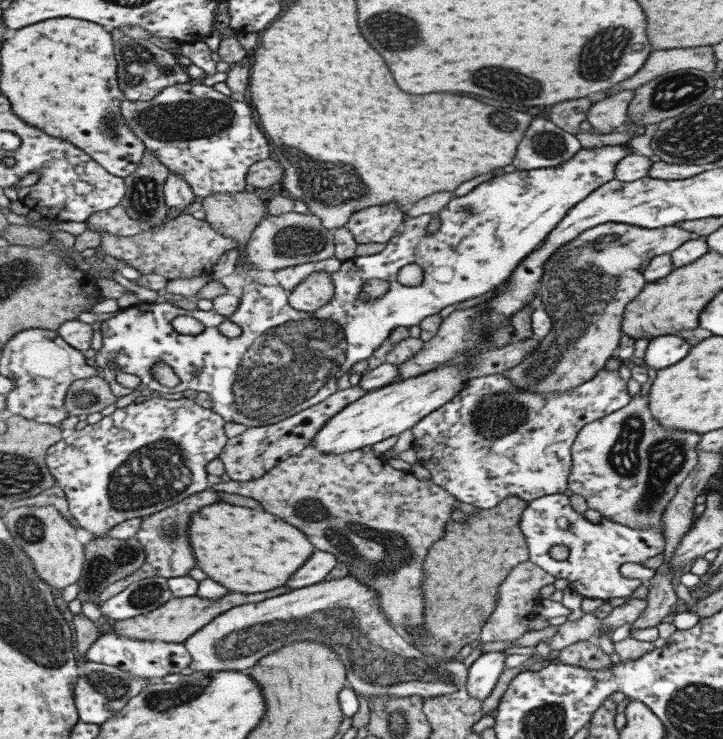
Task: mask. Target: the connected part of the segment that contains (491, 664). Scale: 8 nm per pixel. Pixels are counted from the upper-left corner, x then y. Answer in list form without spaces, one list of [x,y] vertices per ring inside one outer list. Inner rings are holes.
[[[501,652],[480,654],[469,667],[467,667],[467,679],[465,679],[464,690],[471,699],[479,703],[484,701],[489,692],[493,690],[495,682],[503,672],[503,663],[507,655]]]

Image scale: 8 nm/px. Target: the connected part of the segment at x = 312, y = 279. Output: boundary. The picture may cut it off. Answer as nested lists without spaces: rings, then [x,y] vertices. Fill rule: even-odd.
[[[323,270],[311,272],[288,293],[288,305],[295,310],[315,312],[326,305],[333,296],[330,273]]]

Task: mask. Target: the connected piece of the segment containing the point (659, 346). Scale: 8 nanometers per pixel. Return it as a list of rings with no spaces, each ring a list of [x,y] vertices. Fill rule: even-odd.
[[[675,334],[658,336],[648,342],[642,359],[648,368],[659,370],[679,362],[689,352],[689,348],[689,343]]]

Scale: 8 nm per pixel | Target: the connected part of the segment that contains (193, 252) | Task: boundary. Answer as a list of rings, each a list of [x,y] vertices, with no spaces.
[[[182,213],[176,218],[166,222],[162,227],[152,227],[150,230],[144,231],[142,234],[137,234],[131,237],[117,237],[105,232],[99,233],[101,242],[95,251],[95,256],[98,260],[102,256],[113,256],[117,259],[123,259],[129,266],[138,270],[142,275],[156,274],[165,277],[167,280],[180,278],[189,280],[195,276],[206,277],[210,274],[211,268],[217,262],[217,258],[225,252],[235,248],[235,239],[231,237],[223,237],[218,234],[205,220],[195,220],[193,216],[187,213]]]

